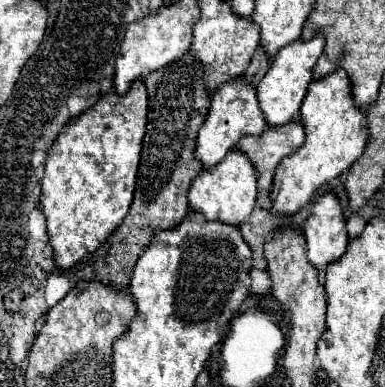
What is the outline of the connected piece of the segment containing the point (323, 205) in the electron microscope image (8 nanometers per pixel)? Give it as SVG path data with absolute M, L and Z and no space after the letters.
M326 193L314 201L310 217L304 225L304 237L308 245L308 261L318 271L324 271L346 253L346 221L334 193Z

